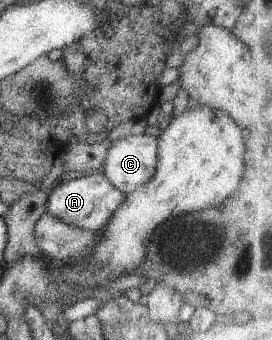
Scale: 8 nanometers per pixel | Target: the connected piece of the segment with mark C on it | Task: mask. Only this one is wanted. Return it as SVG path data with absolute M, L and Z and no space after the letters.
M131 134L108 143L101 171L114 188L130 194L154 176L158 164L158 137Z

